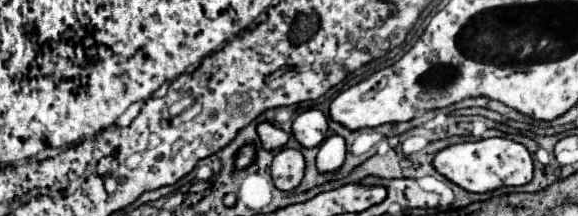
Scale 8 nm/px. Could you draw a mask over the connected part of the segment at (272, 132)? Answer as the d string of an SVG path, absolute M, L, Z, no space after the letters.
M260 123L258 125L258 135L260 135L262 147L268 149L268 151L282 149L290 138L288 133L284 133L280 127L274 127L272 123Z

